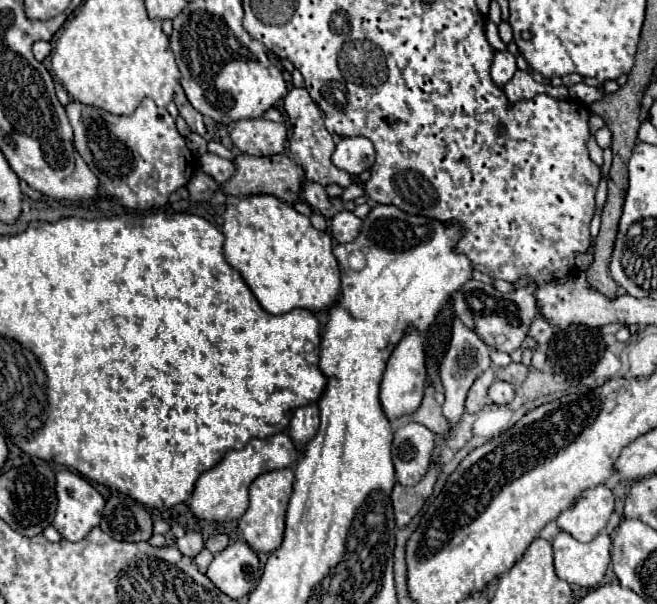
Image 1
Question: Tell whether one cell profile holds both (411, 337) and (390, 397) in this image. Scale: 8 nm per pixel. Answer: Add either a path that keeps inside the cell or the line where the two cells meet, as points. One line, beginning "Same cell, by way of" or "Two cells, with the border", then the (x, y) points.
Same cell, by way of (403, 356)

